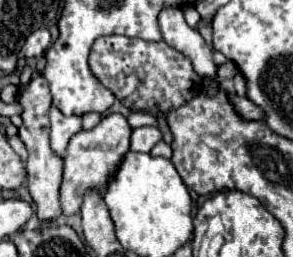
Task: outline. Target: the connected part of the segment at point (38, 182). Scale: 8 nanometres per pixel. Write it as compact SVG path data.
M32 76L30 84L20 92L18 98L24 106L22 112L22 128L20 128L20 138L28 148L28 160L26 160L26 168L28 168L28 192L36 204L36 216L42 222L54 222L60 216L60 198L58 198L58 190L60 190L60 182L62 182L62 160L52 152L50 148L50 120L48 120L48 110L50 110L50 90L48 90L48 82L44 80L44 76Z

